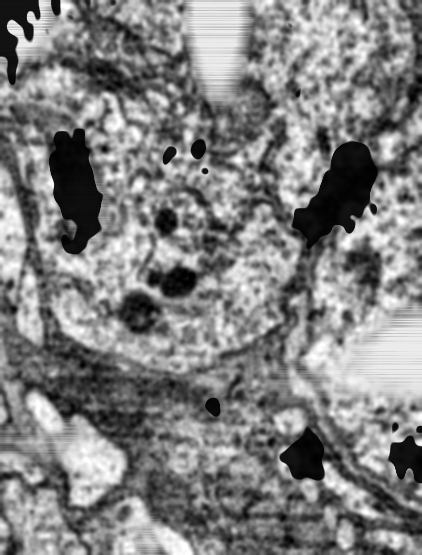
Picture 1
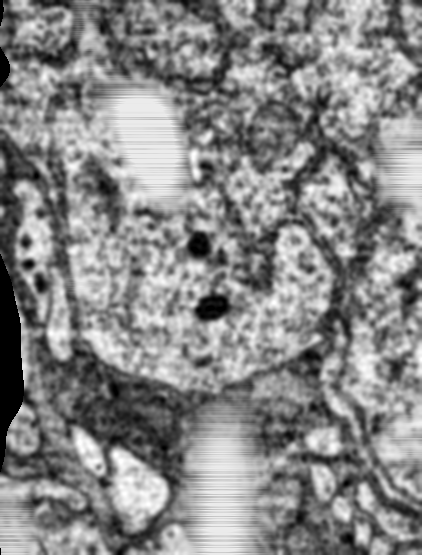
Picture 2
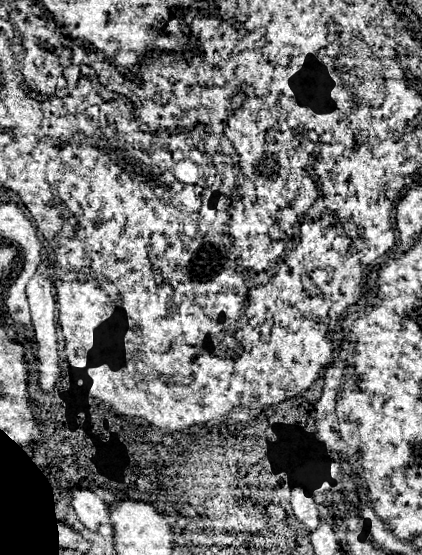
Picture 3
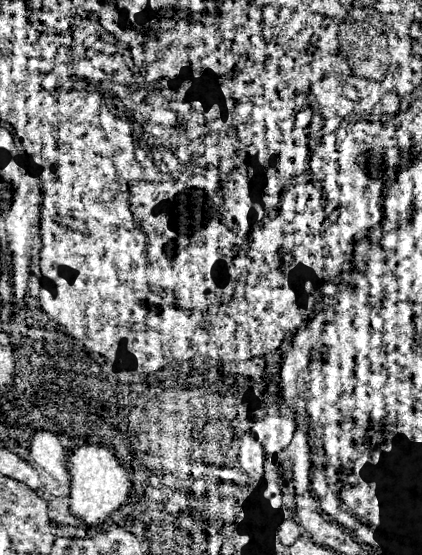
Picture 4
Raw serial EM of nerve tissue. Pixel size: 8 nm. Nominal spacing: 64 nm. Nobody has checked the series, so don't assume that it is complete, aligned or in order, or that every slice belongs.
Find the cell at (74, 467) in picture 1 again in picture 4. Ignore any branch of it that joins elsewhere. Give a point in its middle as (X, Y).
(100, 485)

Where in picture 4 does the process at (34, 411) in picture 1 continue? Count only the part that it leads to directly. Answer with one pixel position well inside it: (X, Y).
(47, 452)

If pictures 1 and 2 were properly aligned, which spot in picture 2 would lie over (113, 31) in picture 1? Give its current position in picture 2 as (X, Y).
(141, 59)

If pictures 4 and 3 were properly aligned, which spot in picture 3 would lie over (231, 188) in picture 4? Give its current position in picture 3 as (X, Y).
(247, 231)

